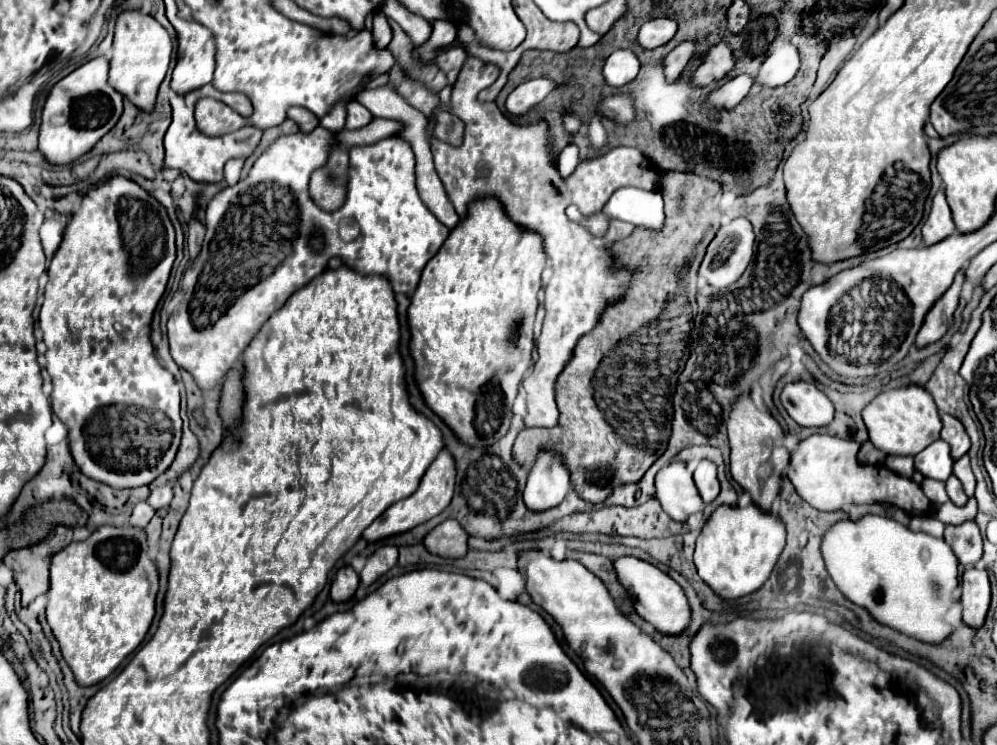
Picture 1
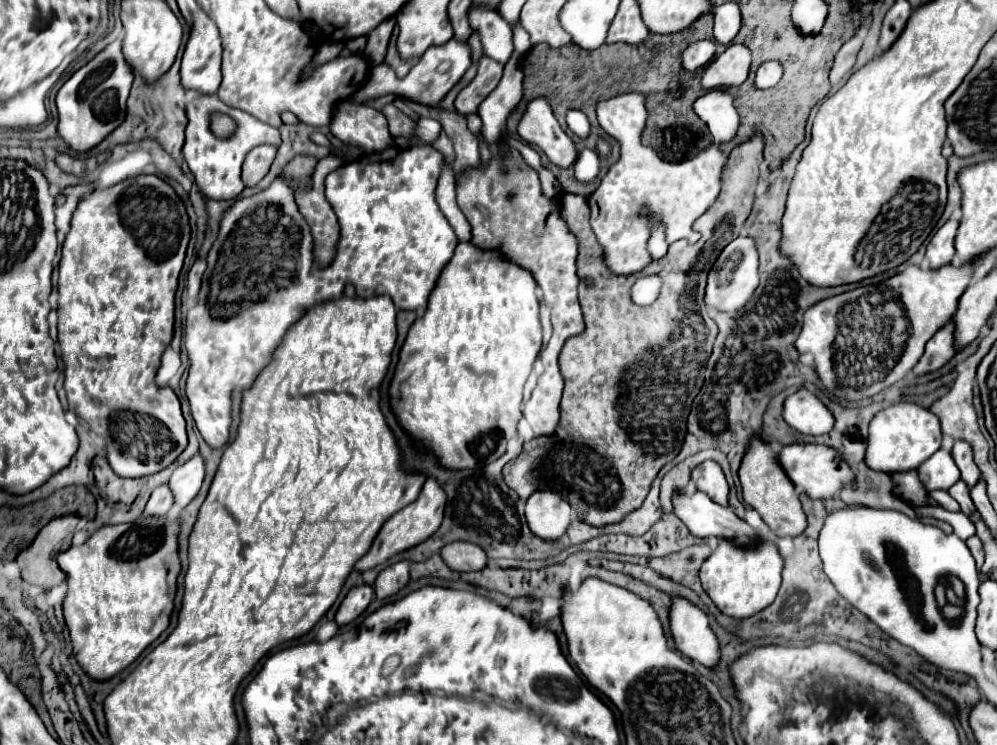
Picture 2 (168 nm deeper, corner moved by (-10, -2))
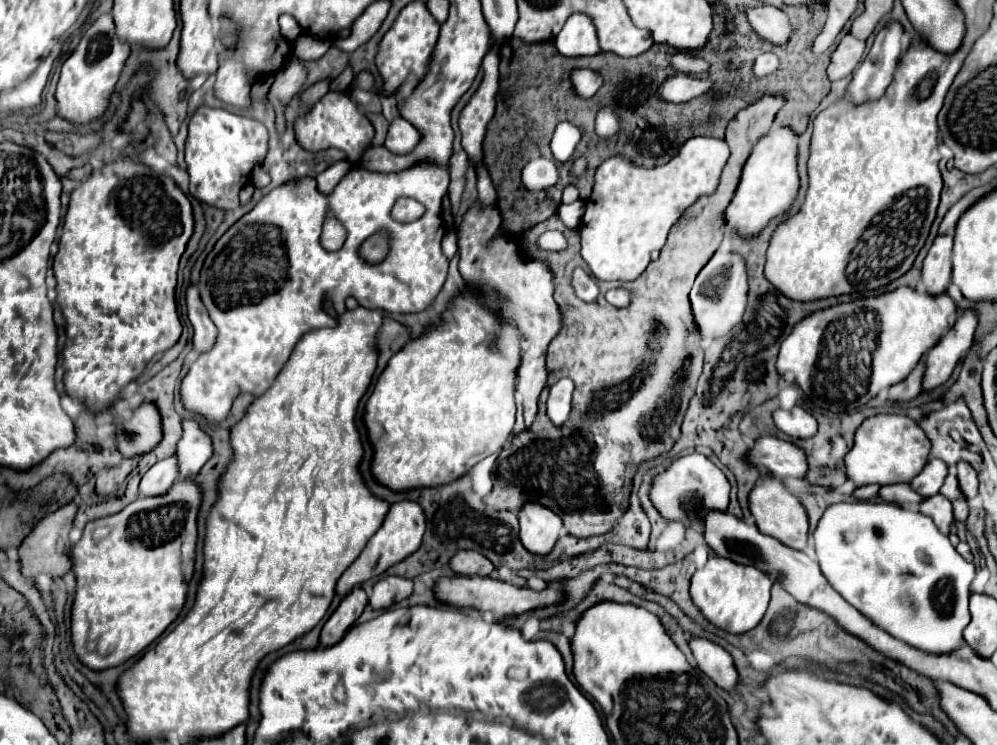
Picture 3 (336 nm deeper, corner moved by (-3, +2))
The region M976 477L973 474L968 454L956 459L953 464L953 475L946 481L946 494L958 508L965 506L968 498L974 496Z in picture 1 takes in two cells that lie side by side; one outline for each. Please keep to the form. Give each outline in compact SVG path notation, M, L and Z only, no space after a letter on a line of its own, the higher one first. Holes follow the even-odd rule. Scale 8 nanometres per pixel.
M968 454L962 455L960 459L955 460L953 464L953 475L961 481L962 490L965 490L965 494L968 495L968 498L974 496L976 477L975 474L973 474Z
M951 475L946 481L946 494L958 508L965 506L967 503L968 495L965 494L965 490L962 490L962 483L955 475Z

